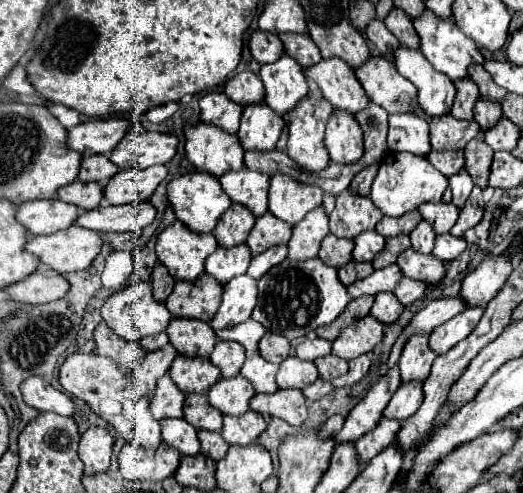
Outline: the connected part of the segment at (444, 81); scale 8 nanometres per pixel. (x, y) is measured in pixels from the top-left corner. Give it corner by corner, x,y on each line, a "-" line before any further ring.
399,47
395,51
395,65
397,71
417,87
419,107
431,119
451,113
457,93
455,85
449,77
443,77
443,73
435,71
421,51

